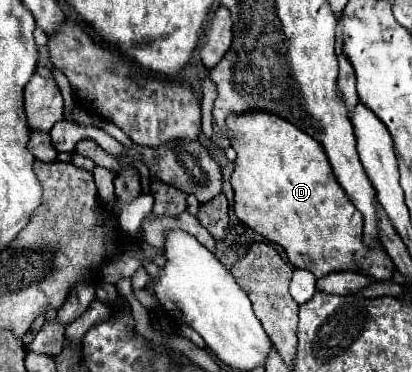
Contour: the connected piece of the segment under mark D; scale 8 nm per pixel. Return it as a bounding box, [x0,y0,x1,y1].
[226,111,394,279]

